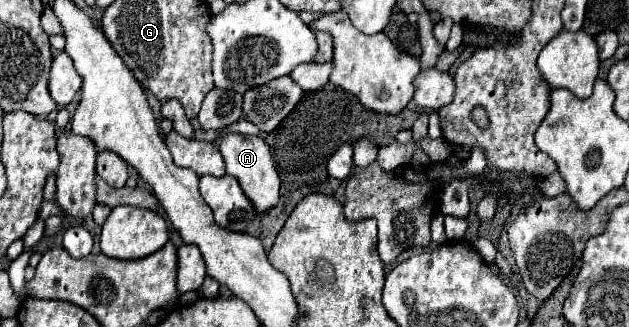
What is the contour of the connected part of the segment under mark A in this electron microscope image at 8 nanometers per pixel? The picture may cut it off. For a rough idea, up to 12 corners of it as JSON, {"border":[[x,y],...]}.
{"border":[[227,134],[227,174],[263,214],[279,202],[279,174],[259,136]]}

